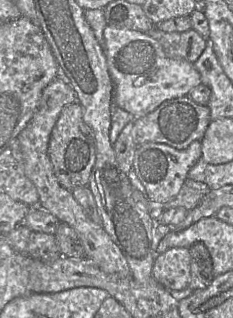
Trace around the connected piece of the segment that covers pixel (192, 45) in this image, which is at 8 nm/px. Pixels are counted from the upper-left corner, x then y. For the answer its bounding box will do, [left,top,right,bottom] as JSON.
[146,26,207,64]

